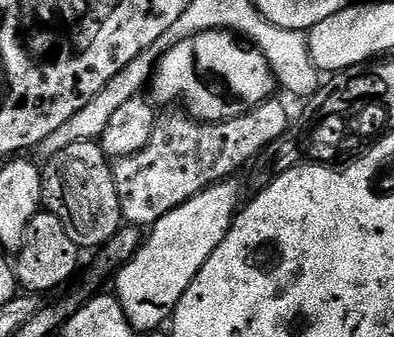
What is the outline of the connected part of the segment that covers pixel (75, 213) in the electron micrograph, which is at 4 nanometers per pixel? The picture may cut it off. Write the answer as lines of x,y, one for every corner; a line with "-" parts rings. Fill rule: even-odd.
77,141
53,154
42,169
42,203
83,250
104,247
123,228
120,195
116,195
111,158
98,141

